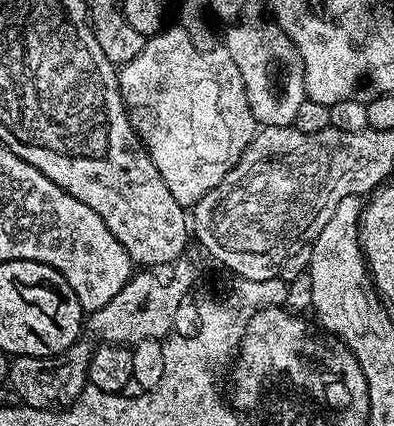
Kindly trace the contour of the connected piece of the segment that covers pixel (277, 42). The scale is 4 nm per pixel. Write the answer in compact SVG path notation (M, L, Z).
M242 17L232 23L223 34L223 48L231 52L239 76L243 76L243 88L247 92L247 104L262 127L292 126L299 104L305 102L305 69L295 44L276 21L265 18Z

